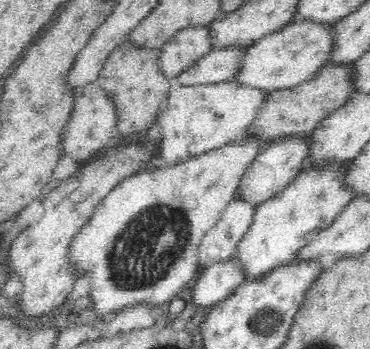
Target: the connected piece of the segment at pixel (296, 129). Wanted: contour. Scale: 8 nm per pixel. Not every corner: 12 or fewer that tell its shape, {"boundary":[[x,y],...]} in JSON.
{"boundary":[[352,65],[267,95],[244,137],[309,135],[353,93]]}

